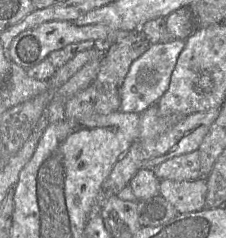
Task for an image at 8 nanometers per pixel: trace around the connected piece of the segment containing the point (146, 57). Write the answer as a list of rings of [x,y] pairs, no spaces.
[[[183,39],[151,44],[148,50],[131,64],[123,84],[119,88],[121,112],[141,115],[150,106],[156,104],[169,87],[172,72],[184,47],[185,40]]]

